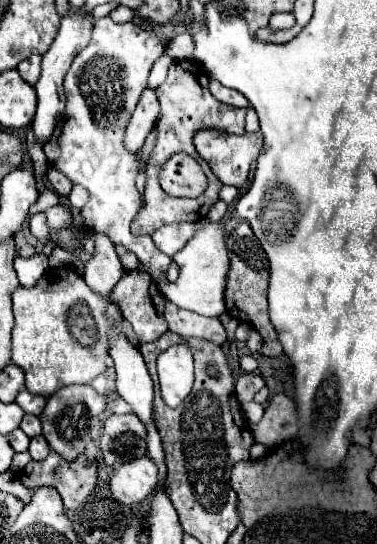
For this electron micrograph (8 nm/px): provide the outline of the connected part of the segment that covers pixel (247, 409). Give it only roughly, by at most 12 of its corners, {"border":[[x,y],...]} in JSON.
{"border":[[256,401],[242,405],[242,415],[250,425],[262,419],[264,407]]}

